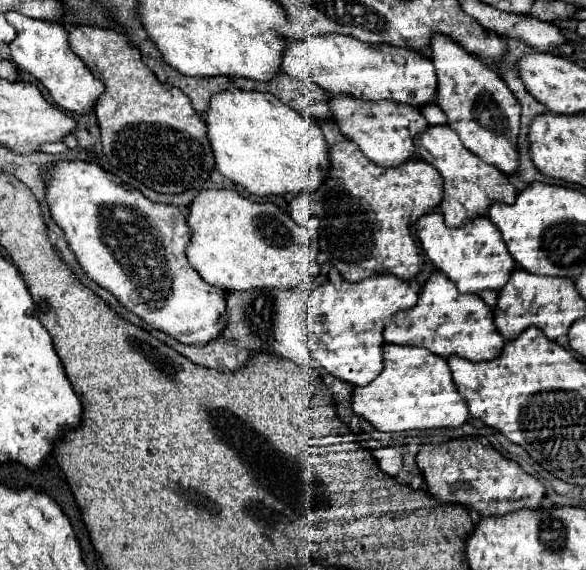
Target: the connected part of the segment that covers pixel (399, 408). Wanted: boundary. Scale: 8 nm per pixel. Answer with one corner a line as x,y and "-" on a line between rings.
385,345
383,357
385,367
381,375
369,385
353,389
351,407
355,415
367,419
377,431
389,433
461,427
467,421
467,401
459,395
445,359
435,357
427,349
407,345

